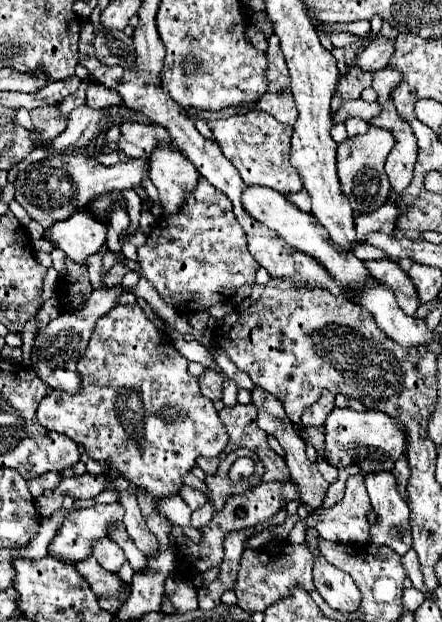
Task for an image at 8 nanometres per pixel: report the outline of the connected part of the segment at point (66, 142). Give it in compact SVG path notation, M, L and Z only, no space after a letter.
M79 106L69 114L67 130L59 134L49 146L51 154L63 154L65 150L83 148L89 144L91 138L95 138L103 128L107 128L107 116L103 110L91 110L89 106Z

